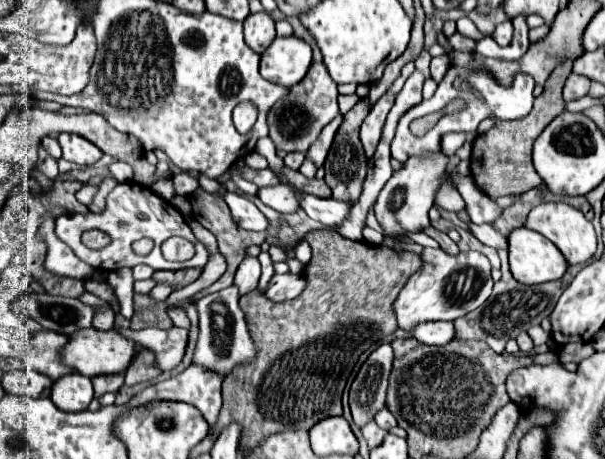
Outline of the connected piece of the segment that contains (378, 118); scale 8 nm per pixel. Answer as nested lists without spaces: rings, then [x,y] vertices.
[[[407,63],[399,75],[399,79],[389,87],[389,91],[373,105],[373,109],[369,111],[369,115],[365,117],[363,125],[361,125],[361,143],[363,143],[363,149],[365,149],[365,157],[371,159],[373,153],[375,153],[375,147],[381,139],[381,129],[385,125],[385,119],[387,119],[387,113],[389,109],[393,107],[393,101],[397,97],[397,93],[401,91],[403,83],[407,81],[407,77],[413,73],[415,69],[415,63]]]

